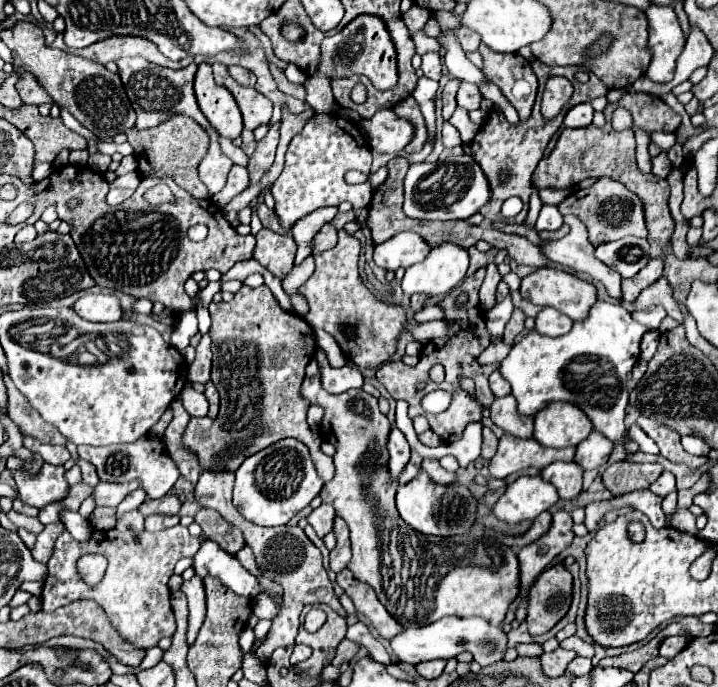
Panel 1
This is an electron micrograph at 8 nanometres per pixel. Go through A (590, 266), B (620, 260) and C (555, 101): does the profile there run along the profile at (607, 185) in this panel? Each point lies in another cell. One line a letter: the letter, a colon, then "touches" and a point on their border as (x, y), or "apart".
A: touches (583, 224)
B: touches (620, 238)
C: apart

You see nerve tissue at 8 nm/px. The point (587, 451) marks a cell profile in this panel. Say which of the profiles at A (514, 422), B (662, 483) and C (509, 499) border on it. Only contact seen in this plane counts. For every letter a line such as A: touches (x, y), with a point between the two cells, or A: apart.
A: apart
B: apart
C: apart

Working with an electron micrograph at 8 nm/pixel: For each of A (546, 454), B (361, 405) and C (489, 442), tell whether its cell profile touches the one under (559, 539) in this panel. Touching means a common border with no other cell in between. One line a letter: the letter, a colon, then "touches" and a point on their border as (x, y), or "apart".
A: apart
B: touches (519, 570)
C: apart

